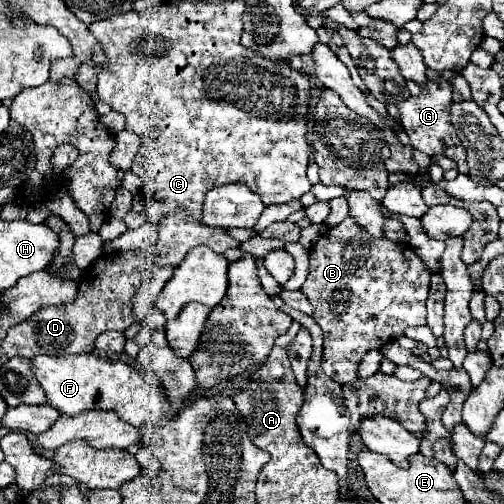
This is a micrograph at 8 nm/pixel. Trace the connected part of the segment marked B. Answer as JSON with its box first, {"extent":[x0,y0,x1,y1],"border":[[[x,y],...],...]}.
{"extent":[300,216,432,384],"border":[[[350,216],[342,224],[326,230],[310,248],[310,270],[304,286],[300,288],[300,292],[314,306],[314,320],[324,332],[324,372],[340,384],[350,384],[356,380],[358,364],[366,352],[386,346],[402,336],[410,326],[424,326],[430,276],[432,272],[408,244],[402,248],[398,242],[392,242],[384,236],[368,236],[368,232],[364,232],[364,228],[360,228]]]}

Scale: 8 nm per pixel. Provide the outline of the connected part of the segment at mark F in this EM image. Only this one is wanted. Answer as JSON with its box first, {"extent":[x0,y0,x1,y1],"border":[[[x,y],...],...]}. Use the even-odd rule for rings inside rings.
{"extent":[32,354,168,428],"border":[[[96,354],[80,356],[36,356],[32,358],[32,372],[46,394],[46,404],[64,414],[80,414],[86,410],[112,410],[124,422],[142,428],[146,424],[160,424],[168,412],[164,388],[158,382],[146,380],[144,374],[118,360],[104,360]]]}

